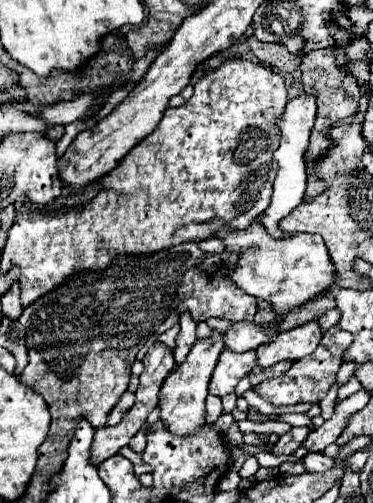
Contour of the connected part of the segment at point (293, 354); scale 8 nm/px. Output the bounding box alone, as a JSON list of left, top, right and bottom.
[257,321,323,369]

